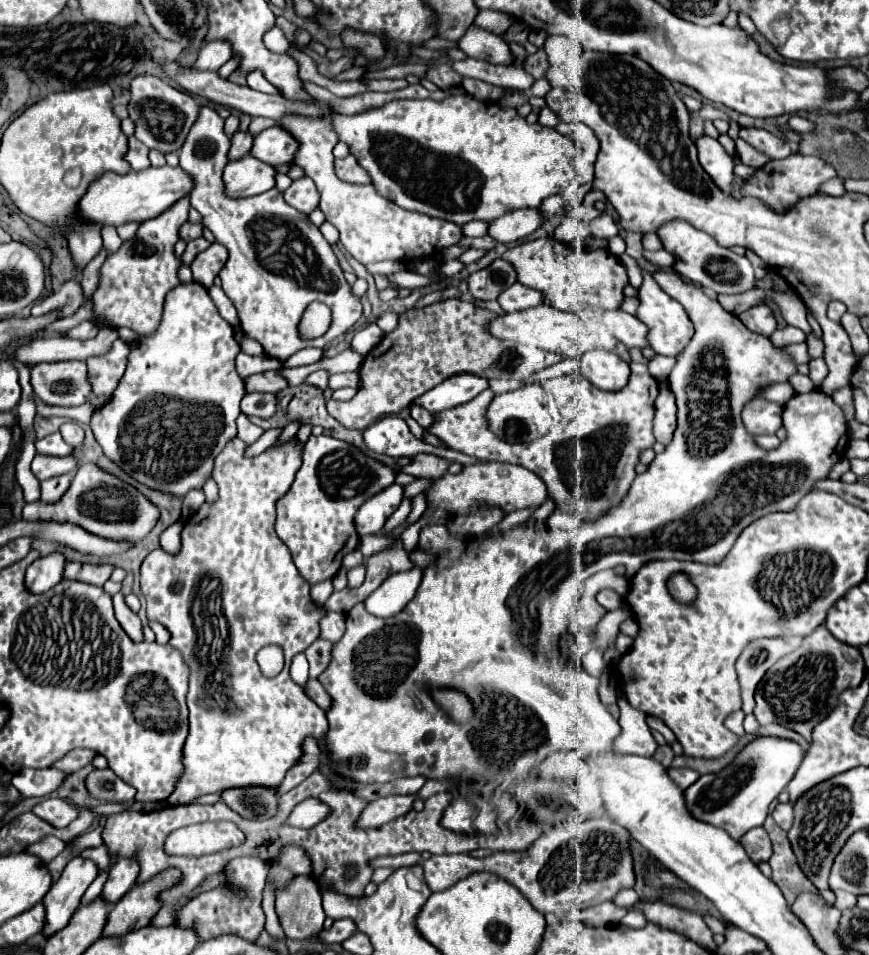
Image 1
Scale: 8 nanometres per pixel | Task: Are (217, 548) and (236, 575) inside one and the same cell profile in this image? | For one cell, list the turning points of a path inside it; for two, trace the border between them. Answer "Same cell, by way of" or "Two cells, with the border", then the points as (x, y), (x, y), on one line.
Same cell, by way of (228, 562), (226, 580)

